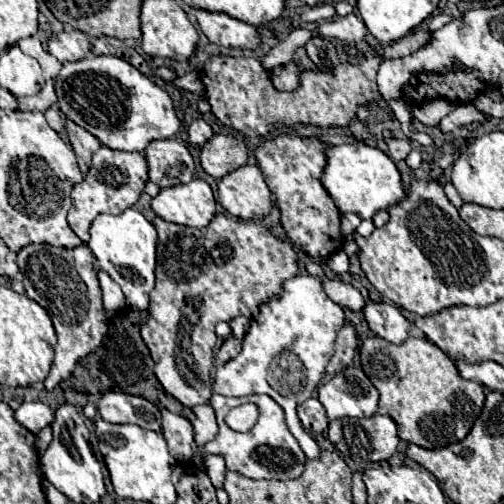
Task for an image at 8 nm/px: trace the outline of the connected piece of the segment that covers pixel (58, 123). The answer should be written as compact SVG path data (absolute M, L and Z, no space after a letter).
M49 108L49 110L45 112L45 118L47 118L49 126L51 126L57 134L63 132L63 116L61 116L61 112L59 112L57 108Z

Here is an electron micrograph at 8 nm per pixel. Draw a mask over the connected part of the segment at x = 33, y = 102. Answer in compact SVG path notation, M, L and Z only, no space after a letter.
M48 80L44 87L33 96L19 97L18 109L21 111L45 112L53 103L57 101L57 95L52 80Z

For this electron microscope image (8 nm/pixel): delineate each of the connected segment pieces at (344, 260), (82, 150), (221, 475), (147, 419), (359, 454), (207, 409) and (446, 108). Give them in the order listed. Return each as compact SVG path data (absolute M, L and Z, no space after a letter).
M339 250L339 252L331 254L327 262L329 262L329 266L331 266L337 274L343 274L343 272L347 272L347 270L349 270L349 258L347 258L347 254L345 254L343 250Z
M71 120L65 122L65 130L67 130L71 146L75 150L79 168L81 168L83 174L87 174L89 172L89 164L91 164L91 156L101 148L101 142L93 134L89 134L87 130L83 130L81 126L77 126Z
M209 456L209 460L205 460L201 466L209 474L211 484L215 488L221 488L223 480L225 480L225 462L223 462L223 458L221 456Z
M107 391L101 396L97 410L105 422L137 424L155 432L161 430L159 408L143 396L125 394L122 391Z
M369 416L369 418L339 418L329 422L329 440L331 444L341 452L343 460L353 468L353 470L365 470L367 464L371 462L381 462L387 460L395 454L399 436L397 436L397 426L389 416Z
M209 404L195 406L195 408L193 408L193 414L195 414L195 420L193 420L195 430L215 430L215 434L217 434L215 412L213 412L213 408L211 408Z
M429 100L427 104L415 106L415 120L423 126L437 126L451 110L453 104L447 104L447 100Z

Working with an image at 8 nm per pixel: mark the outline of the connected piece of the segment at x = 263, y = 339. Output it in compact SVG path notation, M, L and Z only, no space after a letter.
M305 274L285 280L281 296L267 300L267 304L261 304L259 312L251 318L249 330L243 338L243 350L217 368L213 390L223 396L271 396L285 410L287 426L299 440L299 446L303 448L307 458L319 456L321 450L317 442L303 430L295 408L299 402L311 398L315 388L319 386L325 374L325 366L333 356L335 336L343 322L343 310L327 298L317 276Z

